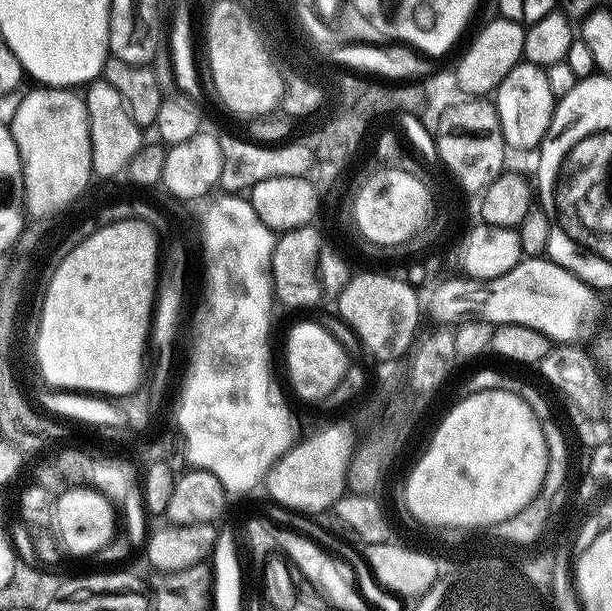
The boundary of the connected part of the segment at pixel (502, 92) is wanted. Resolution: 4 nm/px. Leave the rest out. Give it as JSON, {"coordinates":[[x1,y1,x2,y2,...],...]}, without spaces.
{"coordinates":[[520,61,513,69,509,69,509,73,505,73,505,81,501,81,495,88,493,102,501,121,503,140,507,142,508,148,538,148,549,129,557,102,553,89,549,89,546,70,532,63]]}

